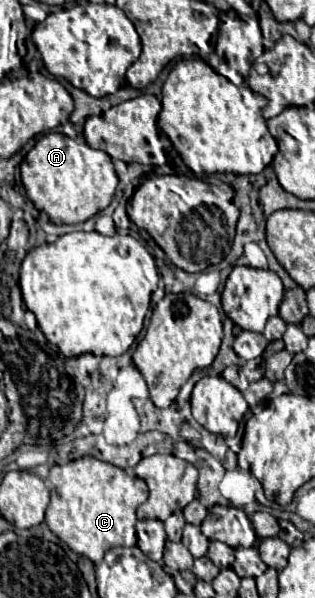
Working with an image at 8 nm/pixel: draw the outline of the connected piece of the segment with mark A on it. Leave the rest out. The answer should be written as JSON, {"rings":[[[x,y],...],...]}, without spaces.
{"rings":[[[48,133],[38,139],[24,157],[20,169],[28,199],[56,225],[82,223],[106,209],[118,185],[118,175],[108,153],[92,149],[86,143],[78,143],[60,133]]]}

